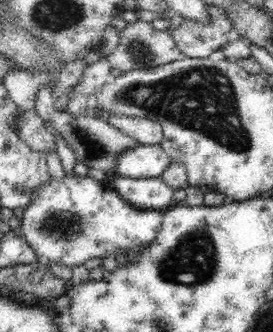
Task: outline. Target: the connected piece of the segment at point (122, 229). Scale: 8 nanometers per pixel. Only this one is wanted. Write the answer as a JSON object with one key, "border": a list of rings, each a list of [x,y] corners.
{"border":[[[64,175],[61,179],[51,177],[42,188],[33,190],[30,197],[30,205],[23,209],[18,234],[25,238],[39,259],[46,259],[53,264],[65,264],[69,268],[84,264],[87,259],[103,259],[106,256],[115,256],[119,252],[127,254],[129,250],[134,250],[137,255],[141,254],[159,234],[163,220],[162,211],[137,210],[133,205],[127,204],[127,201],[107,183],[99,182],[87,175]]]}

